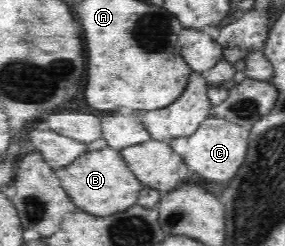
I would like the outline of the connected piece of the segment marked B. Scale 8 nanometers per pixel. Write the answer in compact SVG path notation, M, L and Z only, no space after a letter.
M112 147L87 151L72 163L55 170L60 185L76 208L86 213L105 216L134 205L143 186L130 171L122 156Z

